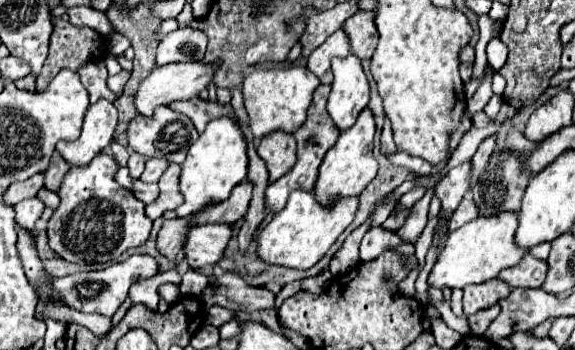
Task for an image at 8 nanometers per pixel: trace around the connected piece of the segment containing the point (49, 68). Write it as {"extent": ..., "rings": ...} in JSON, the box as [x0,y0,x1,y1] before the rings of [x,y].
{"extent":[36,17,108,93],"rings":[[[52,17],[52,37],[48,59],[36,79],[36,91],[42,93],[50,79],[64,67],[80,69],[90,61],[100,61],[108,53],[108,41],[89,27],[63,25],[61,17]]]}

